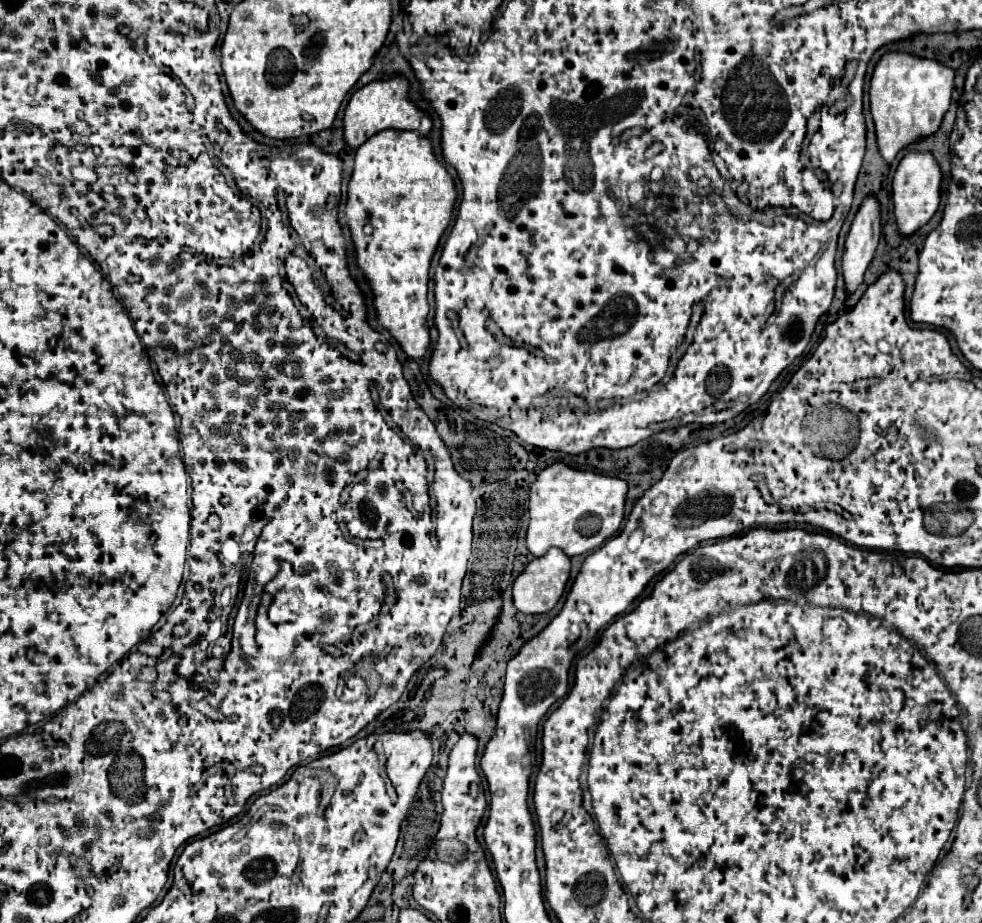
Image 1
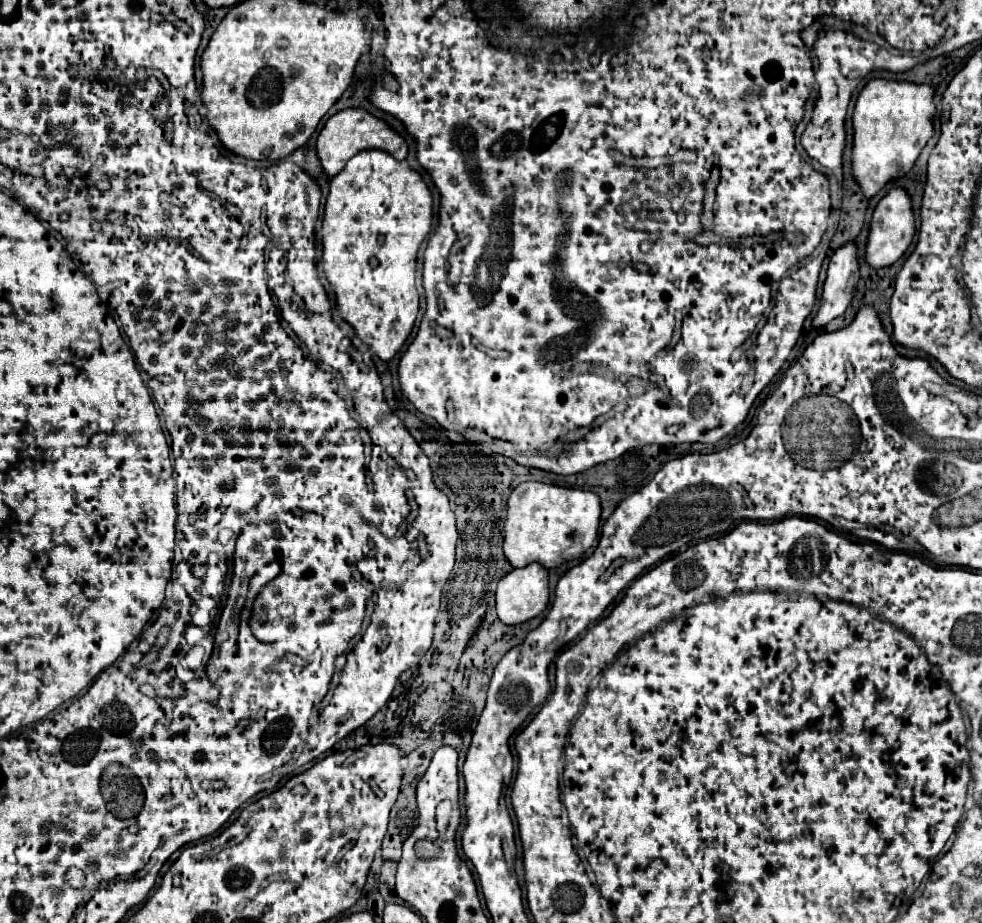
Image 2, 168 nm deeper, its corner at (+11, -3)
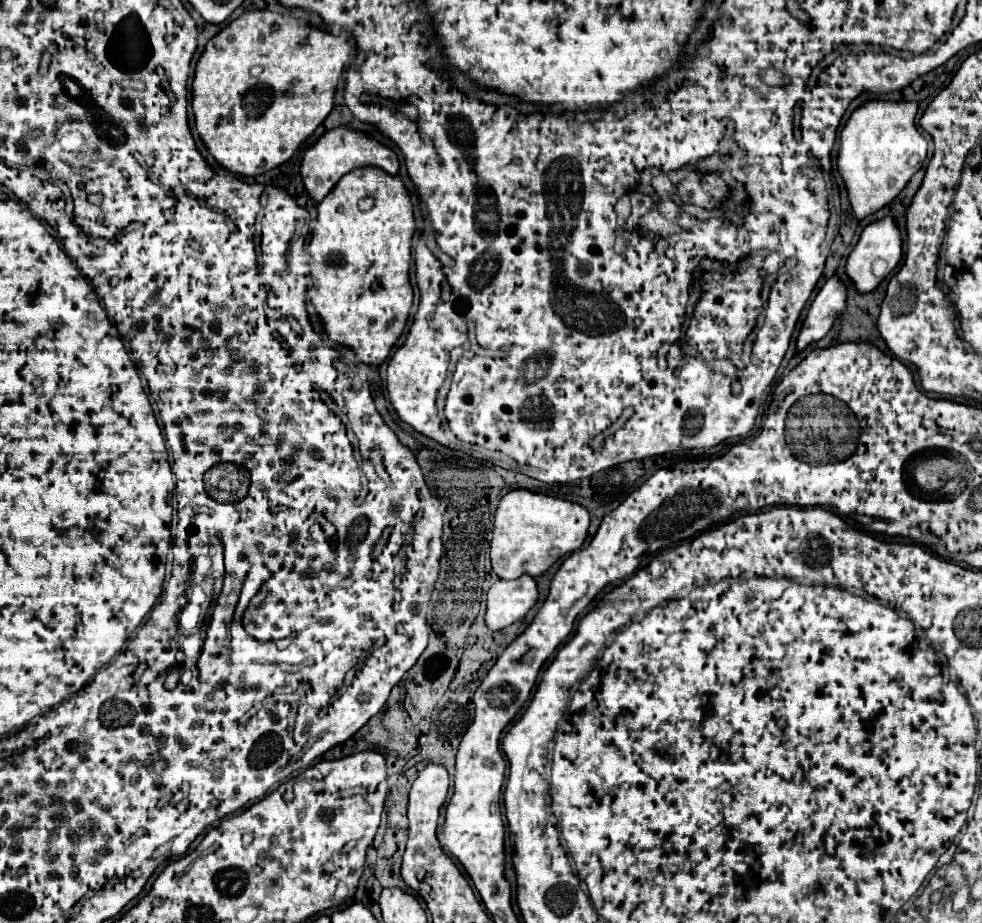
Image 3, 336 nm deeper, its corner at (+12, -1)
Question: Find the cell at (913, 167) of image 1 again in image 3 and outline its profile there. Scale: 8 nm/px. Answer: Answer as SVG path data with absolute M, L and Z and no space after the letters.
M884 217L884 219L876 221L876 223L870 223L870 225L862 231L862 235L860 235L860 239L858 239L858 243L856 243L856 247L854 247L852 253L848 255L846 275L848 275L848 279L852 281L852 285L854 285L854 289L856 289L858 293L870 293L870 291L874 291L874 289L888 277L888 273L900 263L900 257L902 257L900 231L898 231L898 227L896 227L896 223L894 223L892 217Z

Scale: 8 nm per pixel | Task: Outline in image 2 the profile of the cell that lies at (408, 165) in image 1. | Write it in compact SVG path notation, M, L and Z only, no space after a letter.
M365 149L351 157L341 173L331 179L331 193L323 217L323 261L329 283L337 295L341 317L351 323L359 339L383 361L391 361L413 331L419 295L415 287L417 251L431 231L433 195L421 175L407 161L397 161L381 149Z

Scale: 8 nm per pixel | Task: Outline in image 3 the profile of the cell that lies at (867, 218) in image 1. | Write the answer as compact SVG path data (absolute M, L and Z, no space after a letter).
M830 277L810 305L810 311L796 341L796 351L800 353L810 343L820 341L830 331L834 319L844 309L846 309L846 287L838 281L838 277Z

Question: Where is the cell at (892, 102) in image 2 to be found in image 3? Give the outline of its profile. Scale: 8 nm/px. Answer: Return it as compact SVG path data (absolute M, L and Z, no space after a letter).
M870 101L870 103L864 103L860 109L856 109L850 115L848 123L844 125L840 133L840 147L838 147L838 173L844 179L844 185L848 189L848 199L858 221L890 205L898 197L898 193L908 185L912 175L918 169L922 169L922 163L928 153L928 143L916 129L916 123L914 123L916 111L918 111L916 103Z

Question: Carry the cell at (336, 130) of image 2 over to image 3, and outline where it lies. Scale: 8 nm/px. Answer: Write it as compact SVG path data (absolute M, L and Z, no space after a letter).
M338 127L332 129L328 133L324 133L318 143L306 151L302 163L300 163L300 175L304 181L304 189L308 193L308 197L314 203L320 203L330 191L332 187L352 169L360 169L360 167L378 167L382 171L386 171L388 175L398 175L398 157L390 147L380 145L378 141L374 141L372 137L358 133L358 131L350 131L346 127Z

